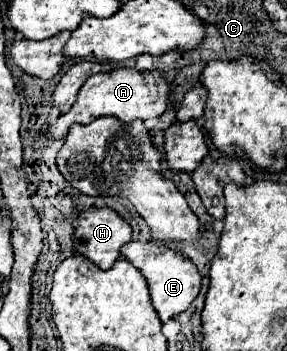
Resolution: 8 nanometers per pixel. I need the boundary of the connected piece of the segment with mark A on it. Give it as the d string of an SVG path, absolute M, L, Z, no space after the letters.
M122 67L108 73L96 73L82 85L74 107L70 107L68 113L62 113L58 121L54 125L48 125L40 135L44 139L62 139L68 133L70 125L74 123L86 125L100 115L112 115L124 123L130 123L134 119L146 121L152 117L160 117L166 109L166 101L168 101L168 85L166 85L166 79L158 71L142 73L136 69Z

